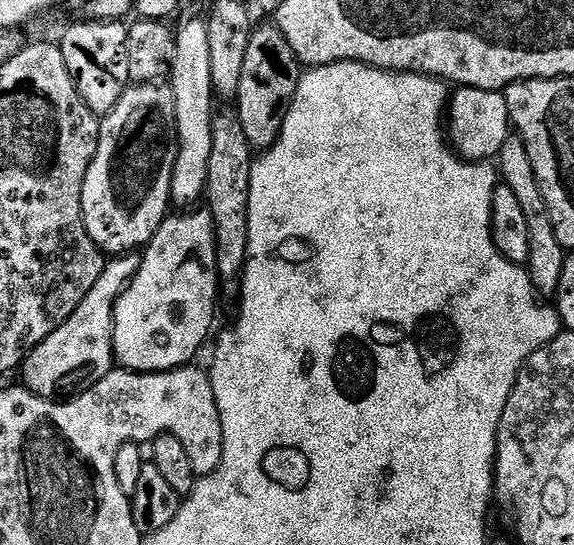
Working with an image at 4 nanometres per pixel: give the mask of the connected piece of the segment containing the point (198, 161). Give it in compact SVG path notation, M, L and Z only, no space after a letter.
M204 17L185 18L175 26L175 35L175 58L167 77L167 85L172 90L175 100L177 155L169 196L174 207L193 208L202 201L205 193L215 113L215 105L213 106L215 91L211 80L211 47L207 41L207 21Z

